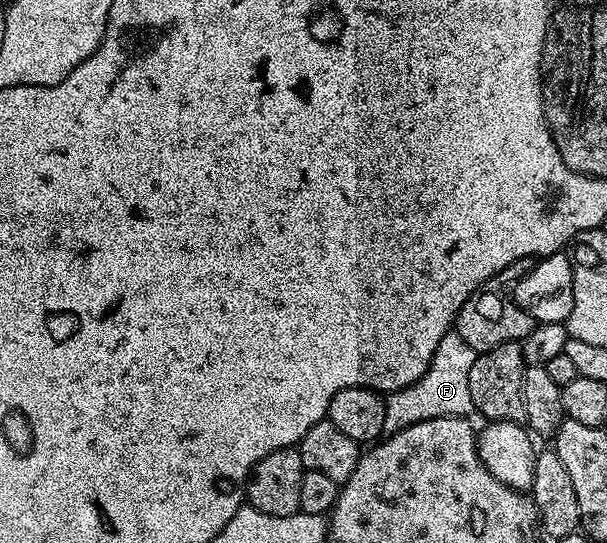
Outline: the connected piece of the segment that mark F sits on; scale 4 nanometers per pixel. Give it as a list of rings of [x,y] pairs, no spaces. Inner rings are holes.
[[[447,333],[437,344],[437,352],[433,352],[433,360],[429,360],[429,368],[425,368],[421,380],[386,395],[383,434],[396,434],[413,424],[421,424],[421,420],[467,418],[475,409],[473,396],[469,396],[469,371],[475,356],[475,350],[459,334]]]

